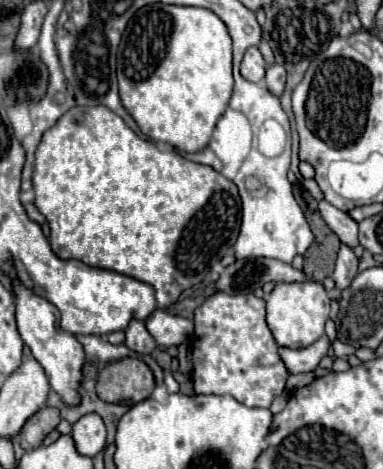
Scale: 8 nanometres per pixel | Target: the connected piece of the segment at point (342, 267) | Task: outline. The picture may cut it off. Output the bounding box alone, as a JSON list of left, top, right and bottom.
[334,244,358,290]

